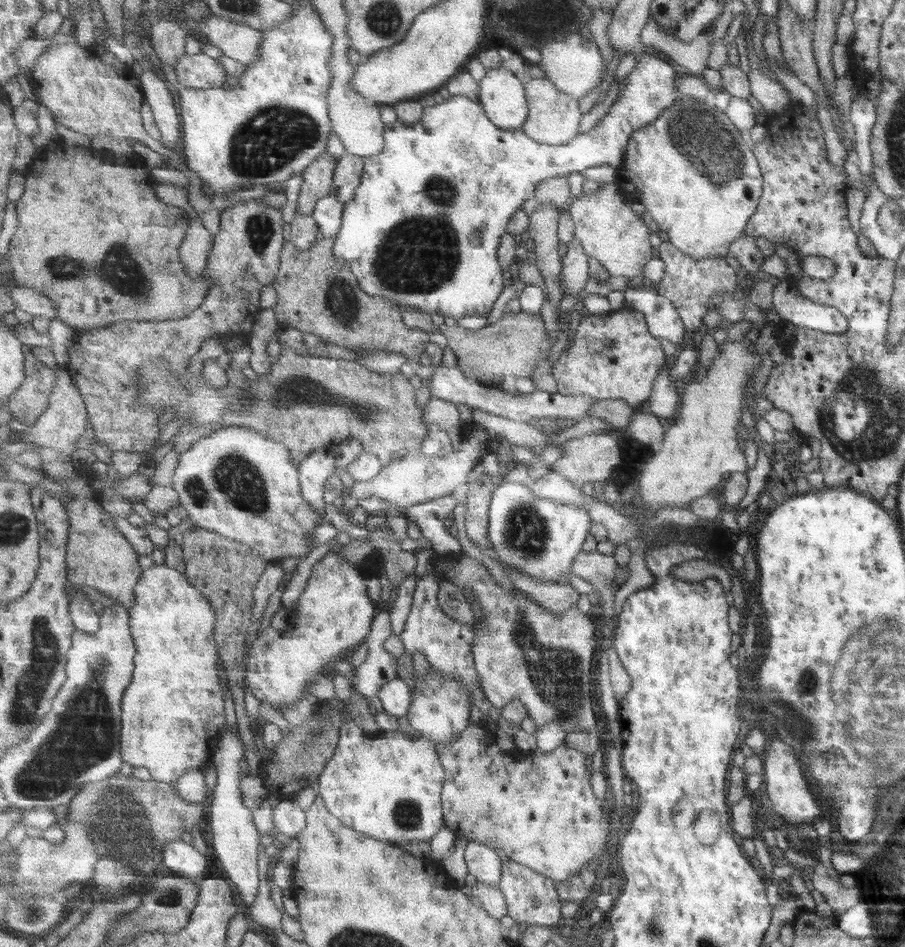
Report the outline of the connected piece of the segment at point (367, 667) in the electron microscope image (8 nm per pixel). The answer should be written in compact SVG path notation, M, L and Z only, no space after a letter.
M374 632L372 656L359 666L353 681L354 685L364 696L369 698L379 696L380 691L398 675L398 659L394 658L384 646L378 644L378 636Z

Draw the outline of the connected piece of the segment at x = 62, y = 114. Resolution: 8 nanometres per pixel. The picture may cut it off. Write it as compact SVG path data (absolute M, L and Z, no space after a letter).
M78 44L48 46L35 64L34 72L29 74L30 82L34 86L37 100L52 109L57 122L90 138L107 134L141 140L152 151L164 156L168 168L172 166L180 171L188 170L186 156L182 156L181 162L181 152L174 153L162 140L156 140L148 134L142 114L144 100L147 98L141 78L136 76L131 66L120 62L120 58L116 58L116 54L107 47L90 48Z

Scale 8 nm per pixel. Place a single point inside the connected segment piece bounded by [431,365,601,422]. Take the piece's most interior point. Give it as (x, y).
(453, 384)

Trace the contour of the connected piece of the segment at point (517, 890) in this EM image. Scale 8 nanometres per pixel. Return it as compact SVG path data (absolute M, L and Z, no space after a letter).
M510 860L504 863L504 878L502 890L509 904L509 916L518 923L526 922L527 925L538 924L552 927L557 925L562 917L563 900L557 889L557 882L549 876L544 876L529 866Z

